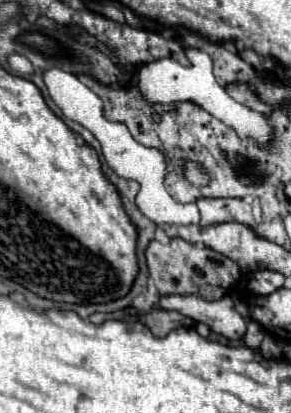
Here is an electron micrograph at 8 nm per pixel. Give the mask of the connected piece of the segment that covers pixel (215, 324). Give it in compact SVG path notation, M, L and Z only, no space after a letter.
M172 296L160 300L164 310L176 310L184 316L194 318L196 322L204 322L212 328L214 334L220 334L232 342L244 340L246 320L236 312L232 298L222 298L216 302L204 302L204 298L184 298Z

